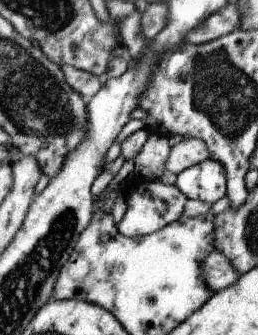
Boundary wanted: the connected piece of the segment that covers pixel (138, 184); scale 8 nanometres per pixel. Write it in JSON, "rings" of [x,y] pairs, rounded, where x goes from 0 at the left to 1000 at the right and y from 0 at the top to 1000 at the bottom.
{"rings":[[[531,516],[469,558],[492,582],[492,624],[450,678],[477,704],[547,710],[640,681],[709,645],[725,588],[678,552],[640,555],[601,534],[554,534]]]}

